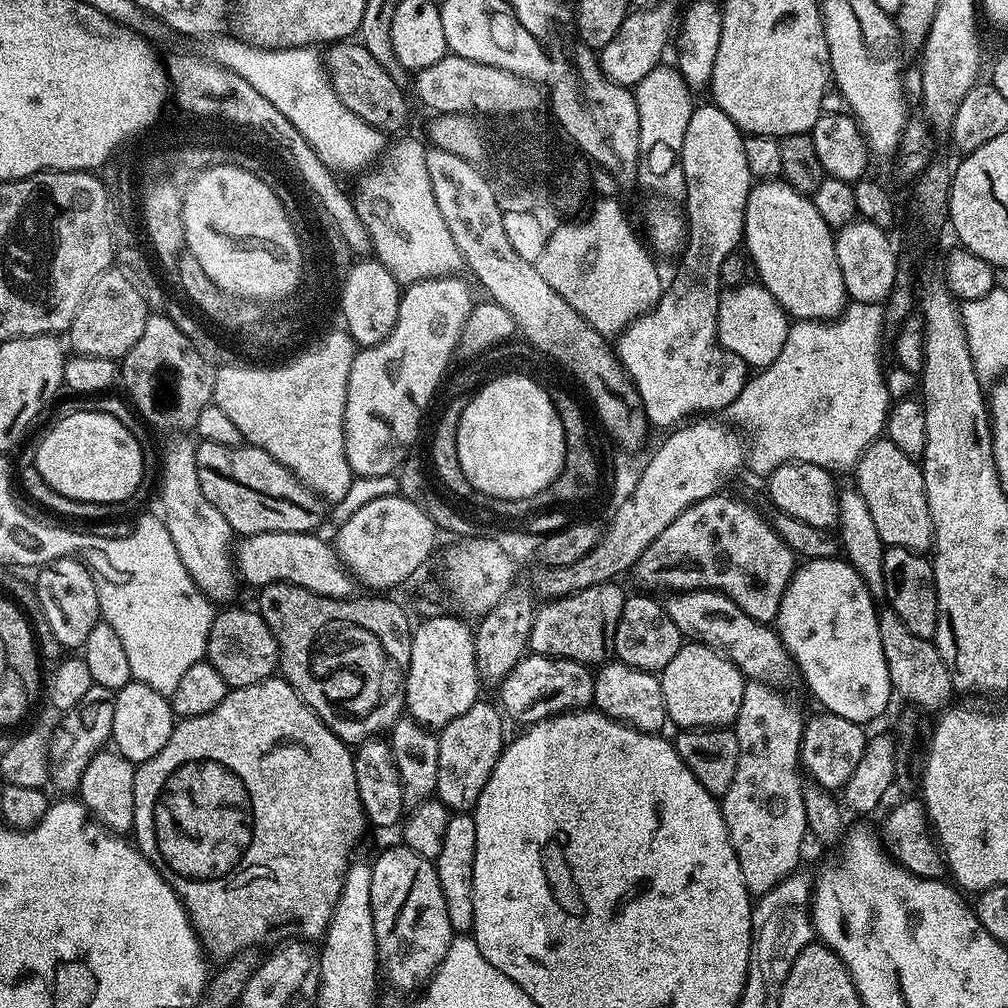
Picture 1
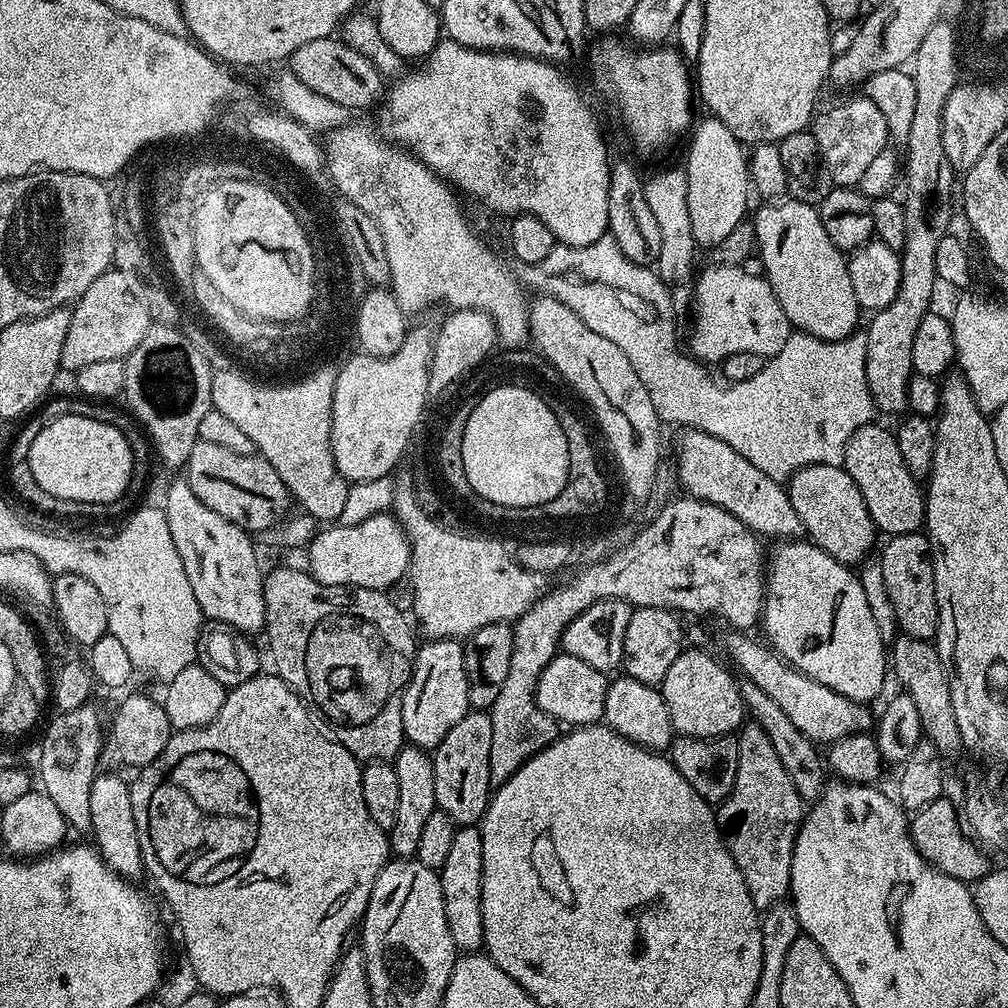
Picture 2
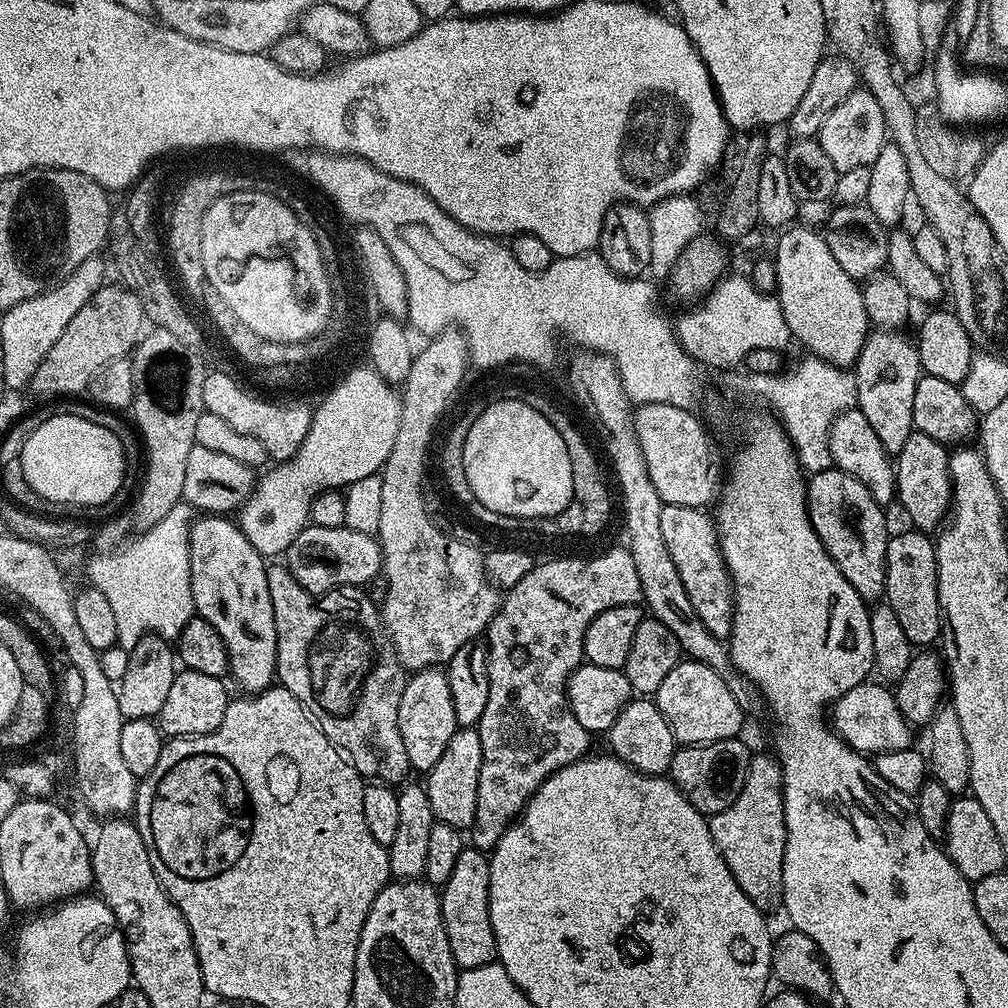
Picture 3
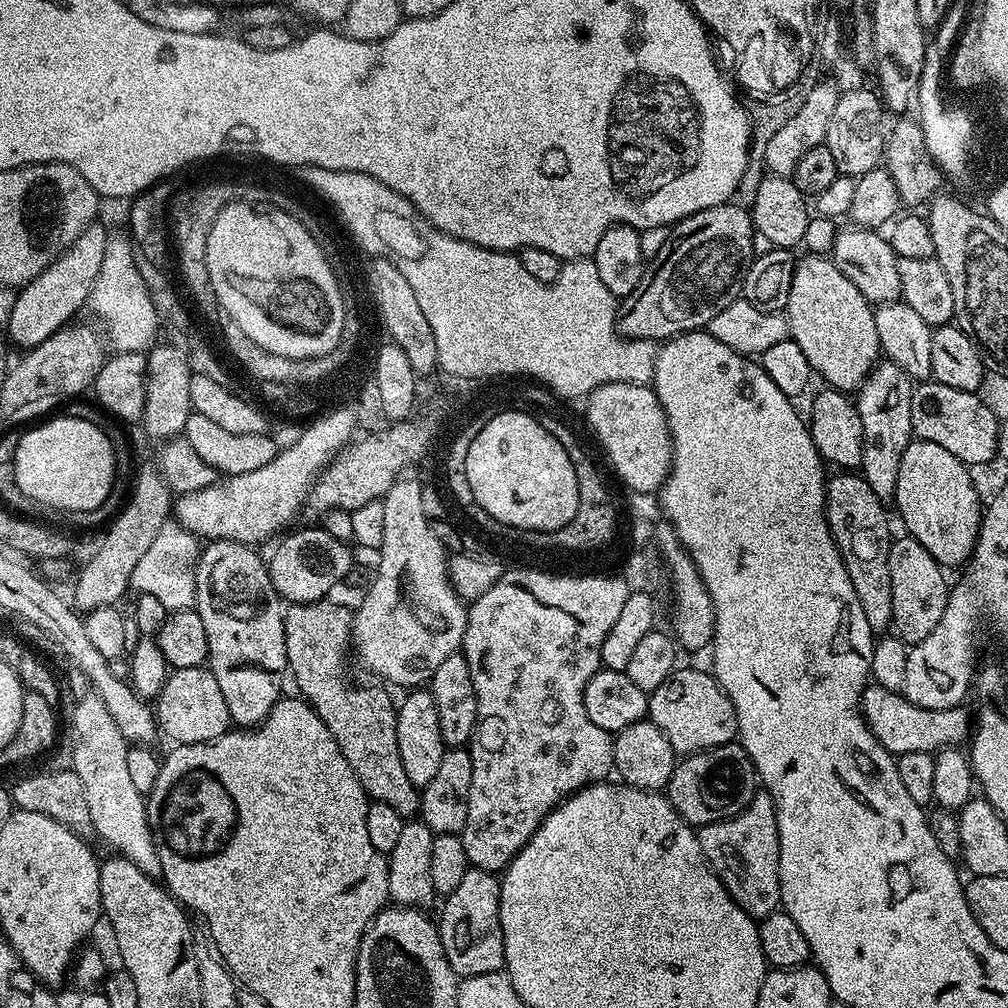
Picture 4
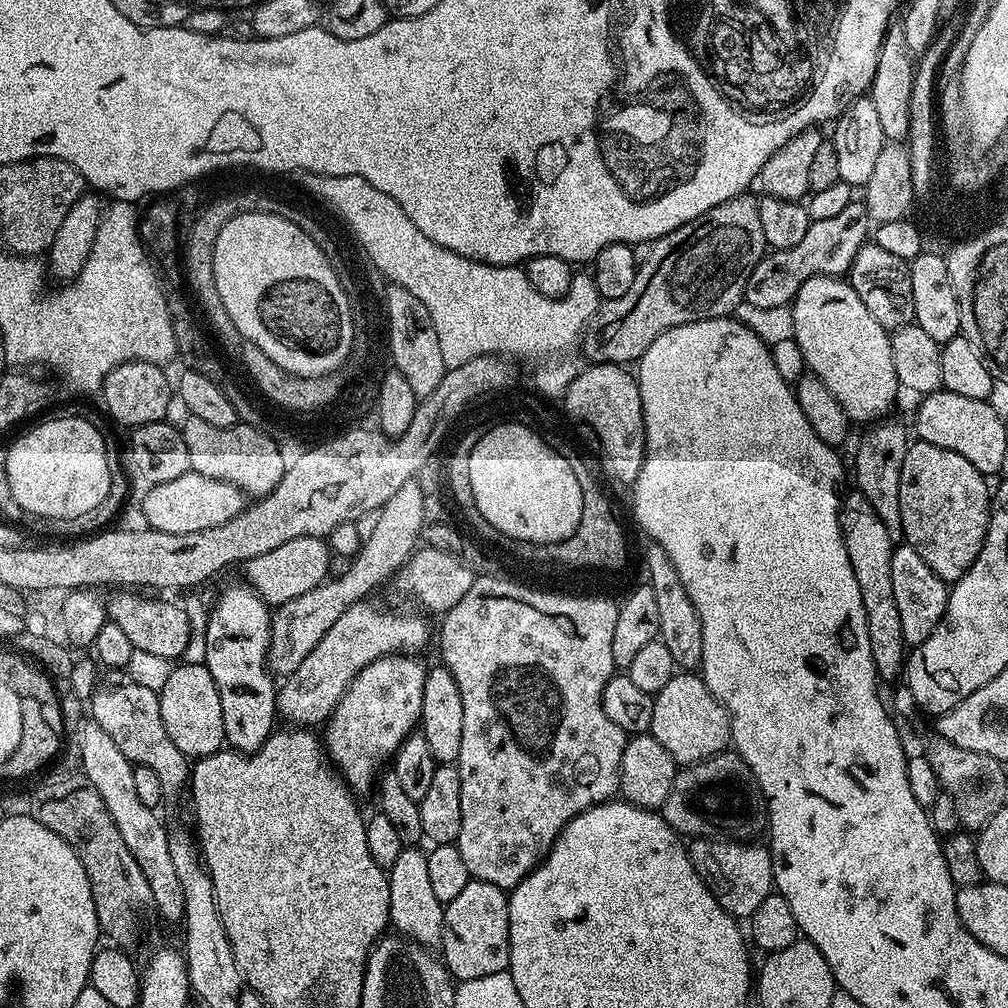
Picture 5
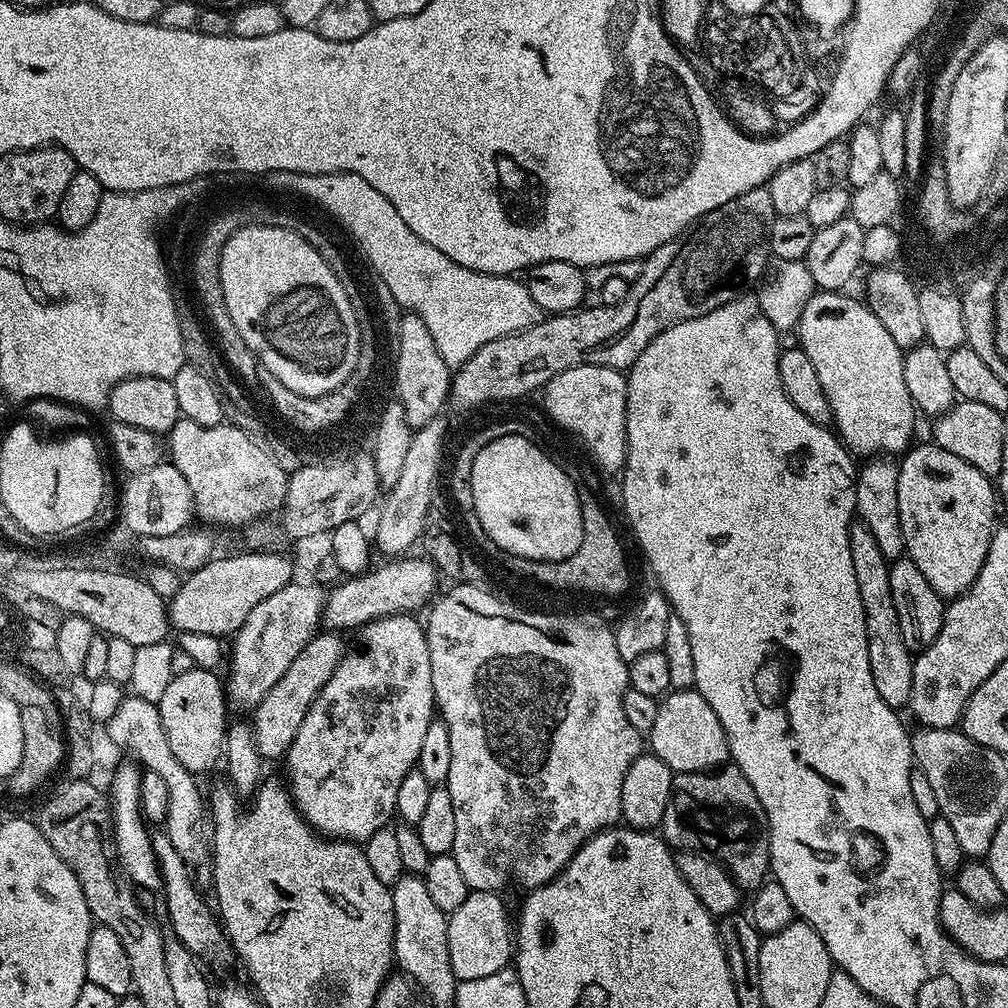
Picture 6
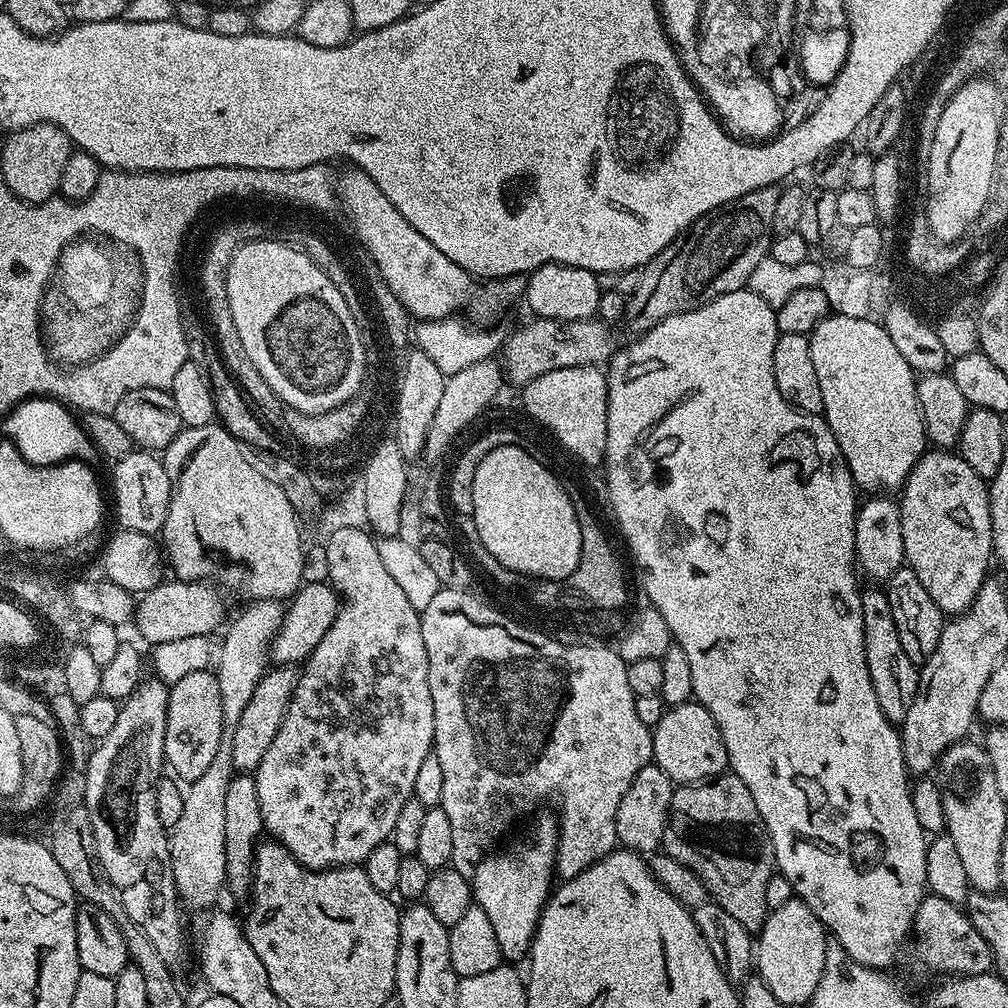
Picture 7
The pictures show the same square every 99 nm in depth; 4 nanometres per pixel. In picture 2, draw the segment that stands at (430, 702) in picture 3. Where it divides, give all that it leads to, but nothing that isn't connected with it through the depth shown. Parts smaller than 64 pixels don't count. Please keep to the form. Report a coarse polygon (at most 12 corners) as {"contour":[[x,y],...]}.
{"contour":[[421,643],[404,687],[411,747],[435,750],[470,710],[464,644]]}

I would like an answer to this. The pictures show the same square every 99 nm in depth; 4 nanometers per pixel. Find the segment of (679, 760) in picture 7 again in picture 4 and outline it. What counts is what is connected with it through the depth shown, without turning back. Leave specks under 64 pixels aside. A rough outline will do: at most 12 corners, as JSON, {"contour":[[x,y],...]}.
{"contour":[[677,667],[648,715],[677,754],[737,739],[711,671]]}

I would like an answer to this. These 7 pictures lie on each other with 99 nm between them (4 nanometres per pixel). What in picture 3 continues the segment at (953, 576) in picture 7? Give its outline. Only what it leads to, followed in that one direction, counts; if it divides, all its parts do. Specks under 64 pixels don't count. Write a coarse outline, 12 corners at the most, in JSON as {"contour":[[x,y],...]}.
{"contour":[[915,430],[895,453],[898,504],[917,529],[952,506],[949,449]]}

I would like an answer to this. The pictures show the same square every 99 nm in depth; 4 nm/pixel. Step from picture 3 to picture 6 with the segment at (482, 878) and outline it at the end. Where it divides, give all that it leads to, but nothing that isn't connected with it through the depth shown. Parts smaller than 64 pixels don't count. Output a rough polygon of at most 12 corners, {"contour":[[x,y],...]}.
{"contour":[[469,891],[447,913],[457,981],[514,960],[514,924],[500,892]]}

